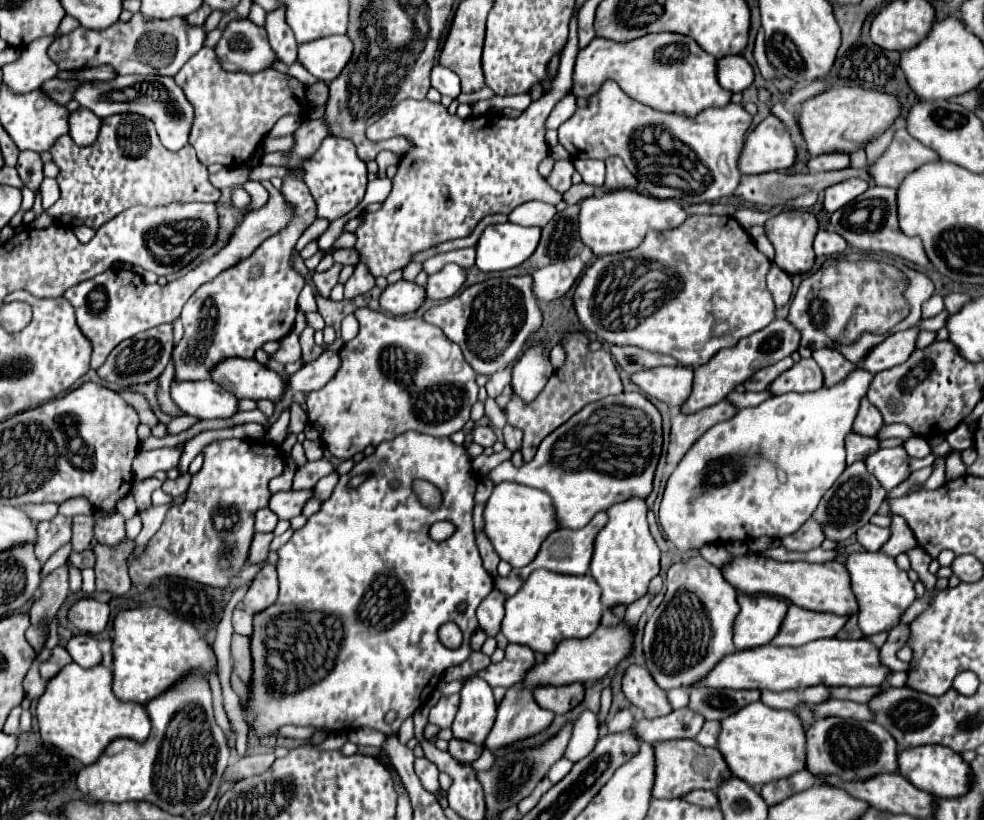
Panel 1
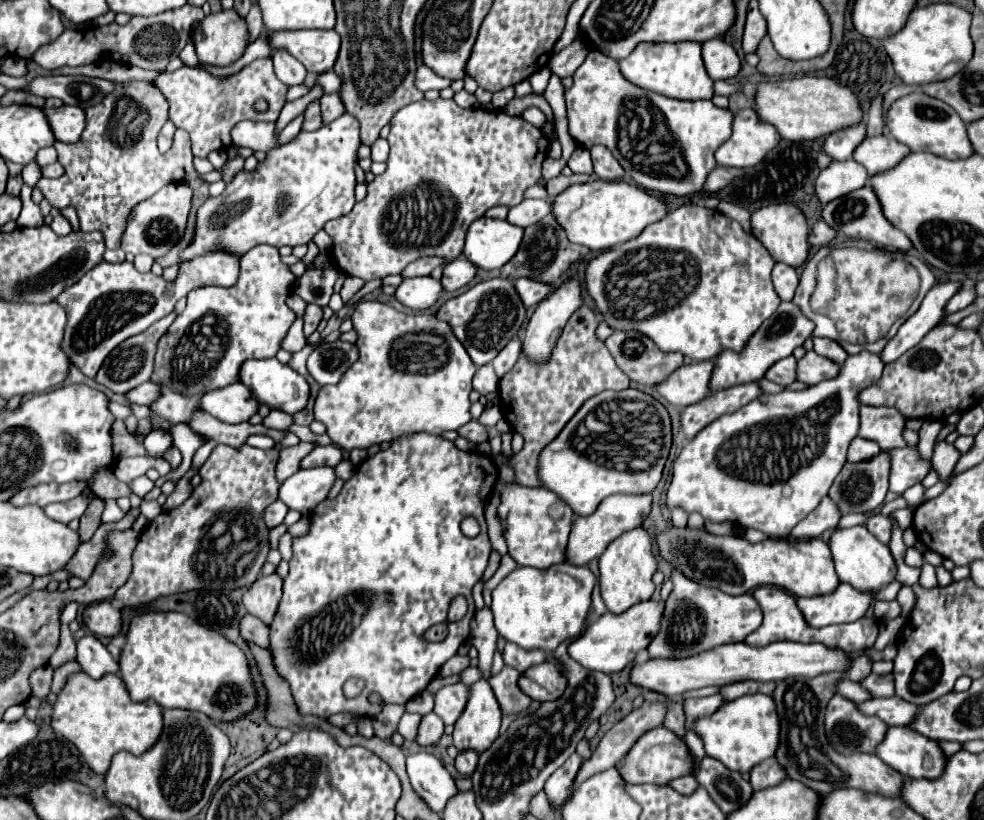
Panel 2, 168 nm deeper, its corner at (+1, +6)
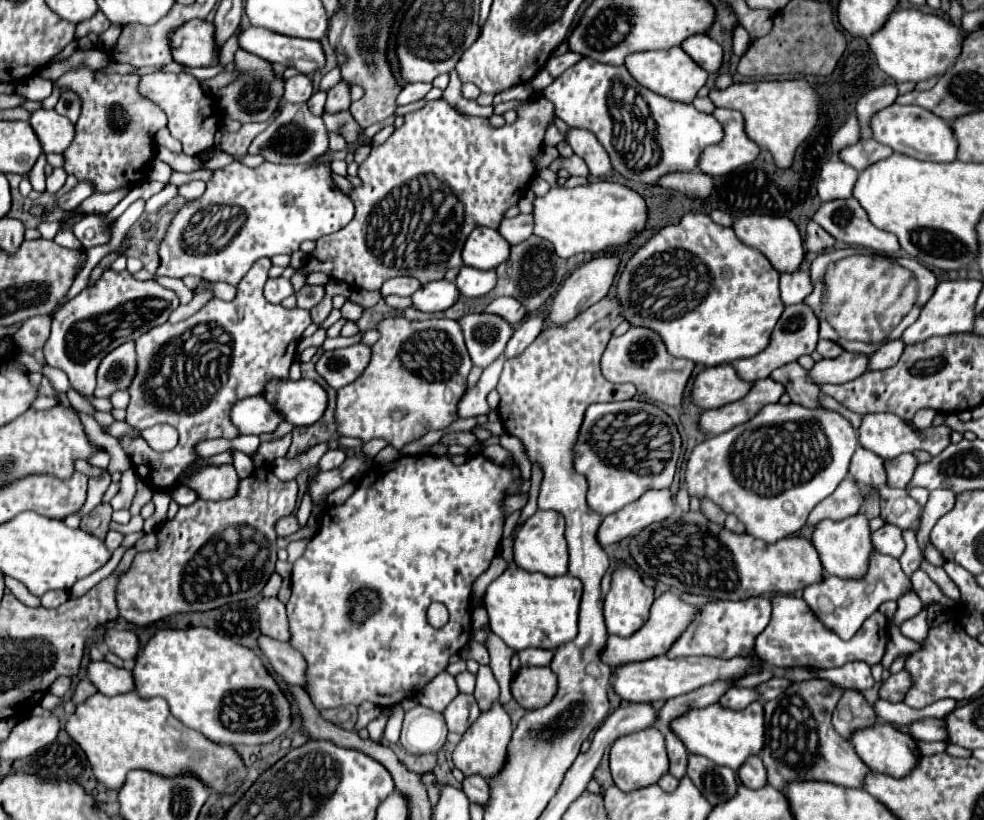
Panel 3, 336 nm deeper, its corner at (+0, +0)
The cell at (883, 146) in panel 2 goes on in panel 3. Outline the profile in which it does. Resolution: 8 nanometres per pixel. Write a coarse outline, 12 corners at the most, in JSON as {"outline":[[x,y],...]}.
{"outline":[[859,139],[837,153],[863,171],[893,151],[873,139]]}

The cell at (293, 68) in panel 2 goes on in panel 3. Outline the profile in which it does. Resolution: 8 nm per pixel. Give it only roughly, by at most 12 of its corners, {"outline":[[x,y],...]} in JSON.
{"outline":[[307,75],[285,79],[285,101],[307,103],[313,85]]}

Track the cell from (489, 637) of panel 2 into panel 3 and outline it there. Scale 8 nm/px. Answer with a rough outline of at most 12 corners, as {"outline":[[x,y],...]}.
{"outline":[[489,667],[477,671],[475,699],[481,711],[499,701],[499,685]]}

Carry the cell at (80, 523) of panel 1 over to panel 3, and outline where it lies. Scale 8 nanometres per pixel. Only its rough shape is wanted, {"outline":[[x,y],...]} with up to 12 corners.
{"outline":[[109,503],[81,517],[81,529],[105,539],[111,523]]}

